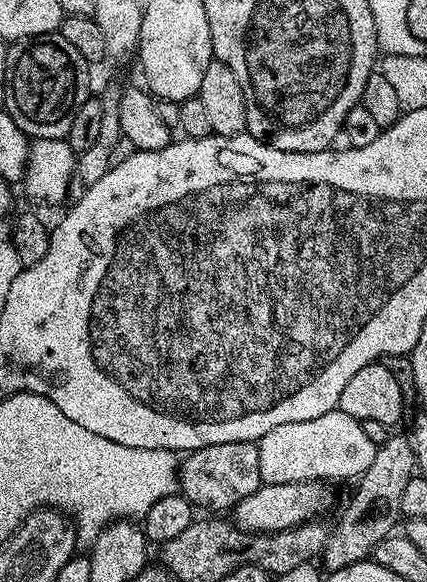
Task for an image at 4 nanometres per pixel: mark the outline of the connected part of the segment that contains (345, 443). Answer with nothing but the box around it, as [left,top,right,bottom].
[257,409,376,485]

